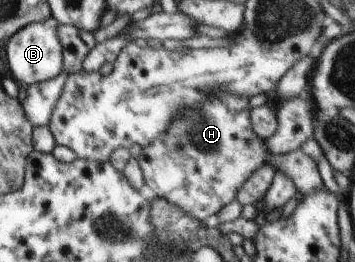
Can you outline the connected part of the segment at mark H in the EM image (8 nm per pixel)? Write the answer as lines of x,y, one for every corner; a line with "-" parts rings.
218,89
217,93
208,95
198,108
186,107
181,113
174,115
170,126
149,145
142,147
137,161
142,169
145,184
148,184
161,199
166,199
172,205
178,205
181,214
192,215
201,221
212,214
217,214
226,204
230,204
245,182
264,165
272,165
275,172
285,174
303,196
313,195
326,188
322,183
317,163
301,148
281,155
269,151
266,139
260,138
254,132
250,120
252,110
250,98

